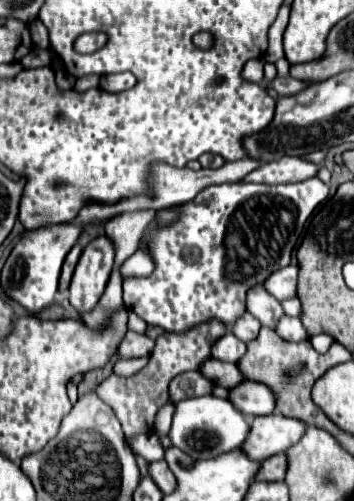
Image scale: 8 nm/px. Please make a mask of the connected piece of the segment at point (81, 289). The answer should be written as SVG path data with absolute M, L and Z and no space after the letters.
M99 236L91 240L79 258L69 286L69 302L77 312L87 312L97 304L107 286L111 268L113 246L109 246L109 238Z

